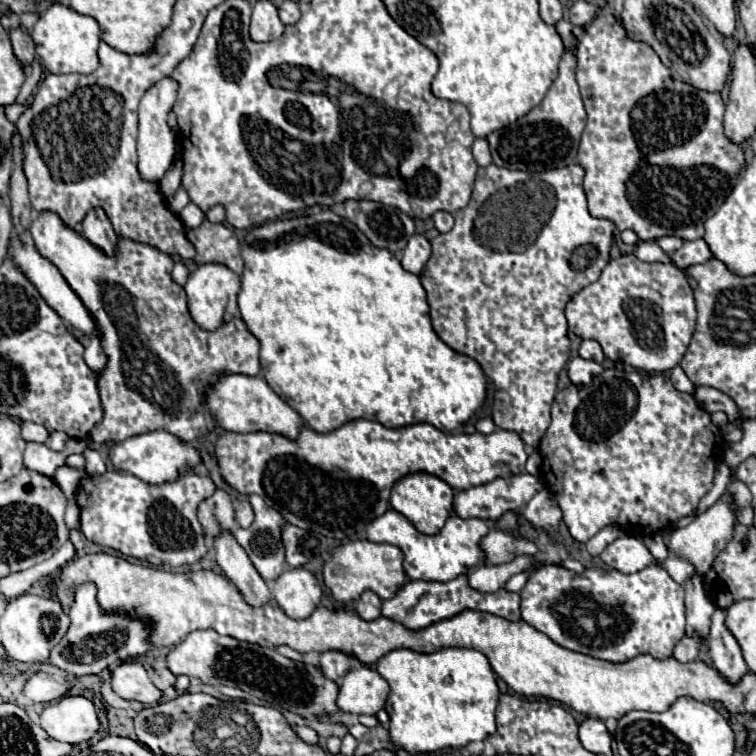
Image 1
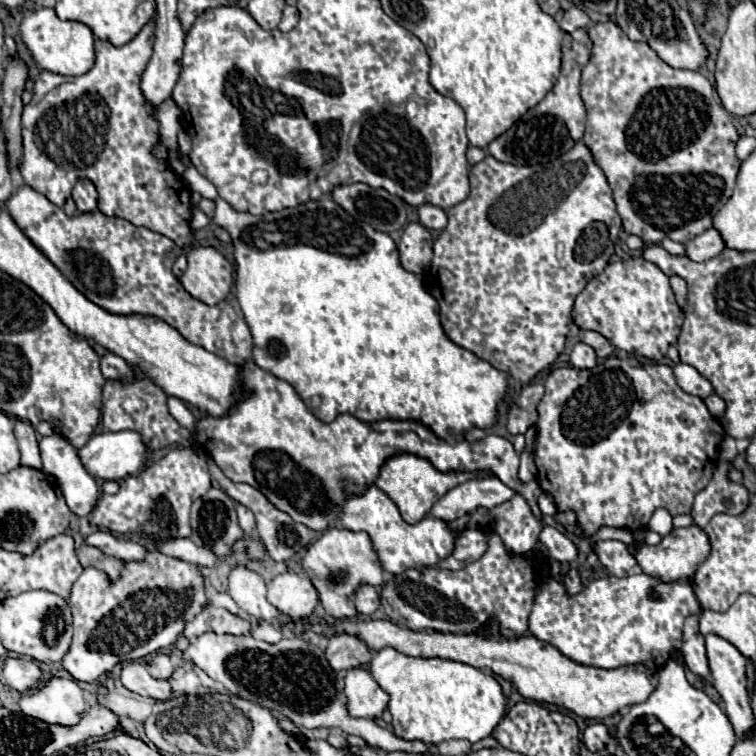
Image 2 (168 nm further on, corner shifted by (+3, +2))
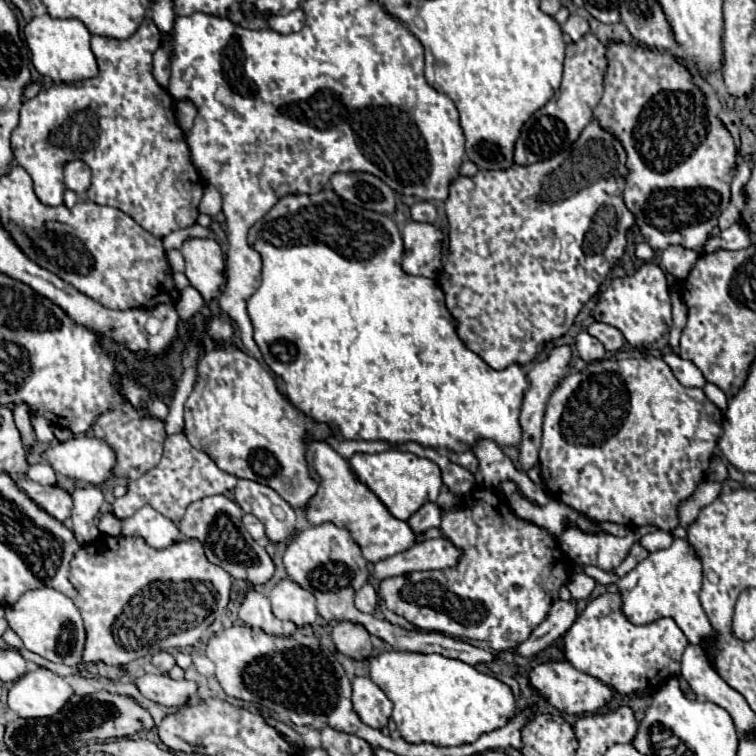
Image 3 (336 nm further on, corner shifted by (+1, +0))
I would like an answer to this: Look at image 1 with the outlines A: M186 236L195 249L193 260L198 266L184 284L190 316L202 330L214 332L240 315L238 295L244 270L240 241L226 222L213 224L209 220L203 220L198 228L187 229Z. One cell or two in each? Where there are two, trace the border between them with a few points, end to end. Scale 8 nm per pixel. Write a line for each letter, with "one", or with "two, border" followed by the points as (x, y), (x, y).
A: two, border (198, 267), (203, 263), (221, 263), (239, 275)

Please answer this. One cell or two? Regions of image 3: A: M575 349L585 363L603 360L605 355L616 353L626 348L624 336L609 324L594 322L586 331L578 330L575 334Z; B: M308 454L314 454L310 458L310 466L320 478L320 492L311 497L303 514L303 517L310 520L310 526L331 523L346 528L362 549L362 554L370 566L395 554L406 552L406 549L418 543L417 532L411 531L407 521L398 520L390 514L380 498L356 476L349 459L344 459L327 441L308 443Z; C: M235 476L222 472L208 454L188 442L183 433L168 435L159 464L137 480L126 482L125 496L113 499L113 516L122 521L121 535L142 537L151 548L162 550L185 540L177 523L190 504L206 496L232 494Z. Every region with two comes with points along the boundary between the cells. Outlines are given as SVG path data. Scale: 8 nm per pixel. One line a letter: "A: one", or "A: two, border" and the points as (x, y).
A: two, border (585, 331), (592, 335), (608, 353)
B: one
C: two, border (122, 521), (147, 504), (176, 523)

